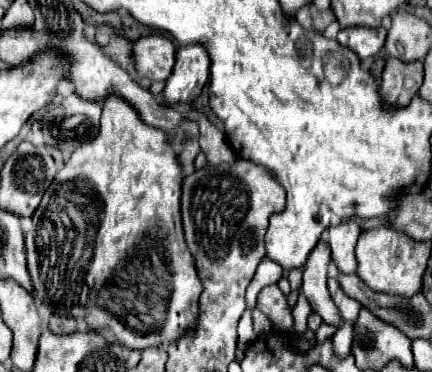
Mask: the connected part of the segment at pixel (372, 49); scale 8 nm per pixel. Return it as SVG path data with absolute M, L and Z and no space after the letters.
M343 28L337 34L337 42L345 48L351 48L361 60L375 56L383 48L383 40L387 36L385 28Z

